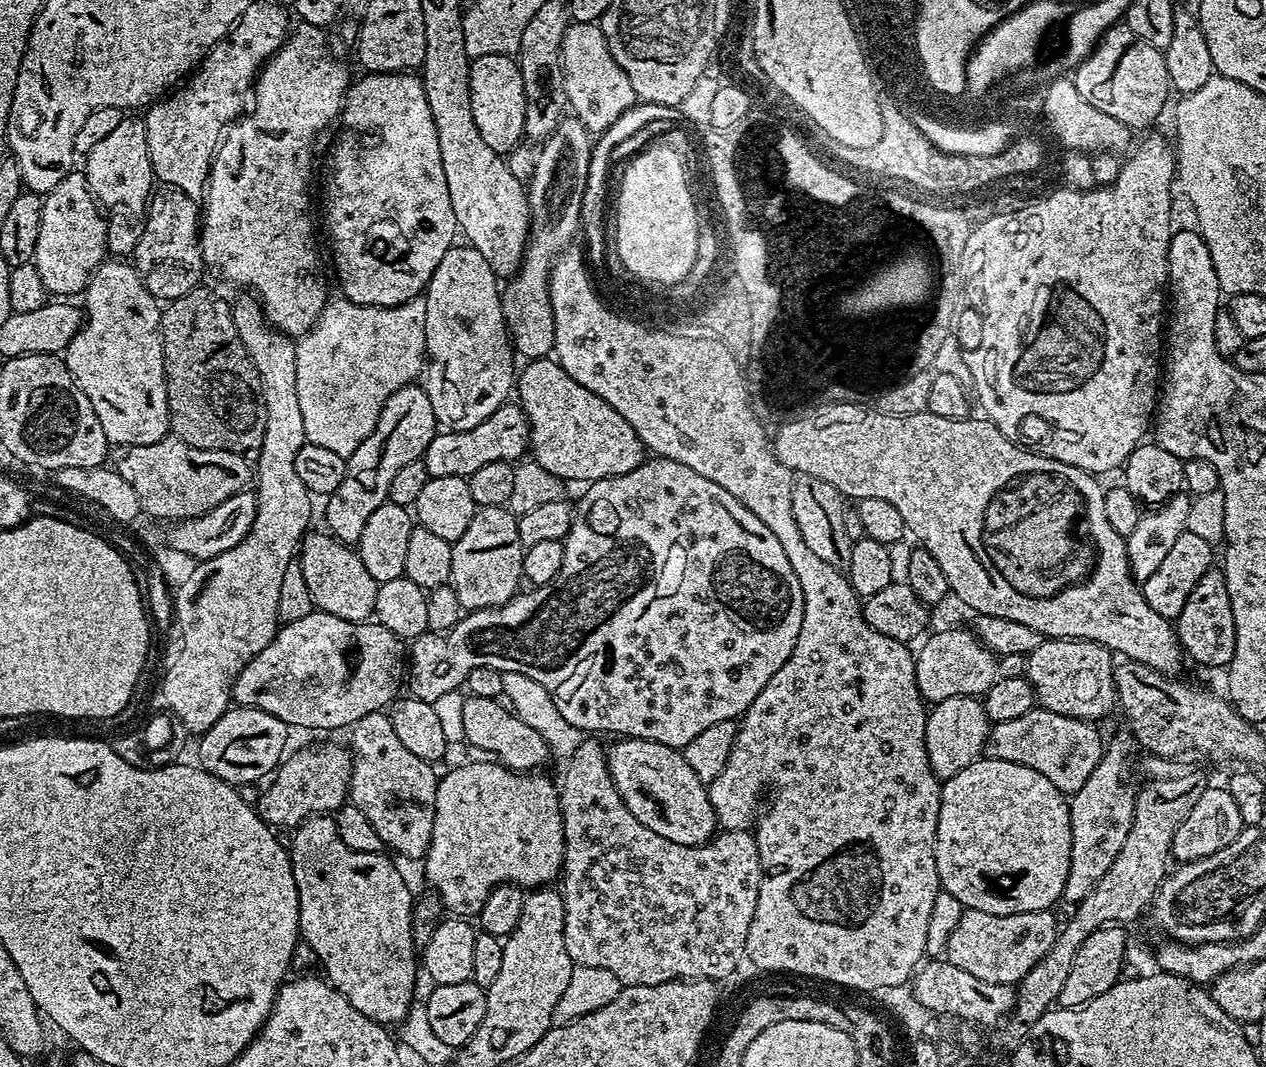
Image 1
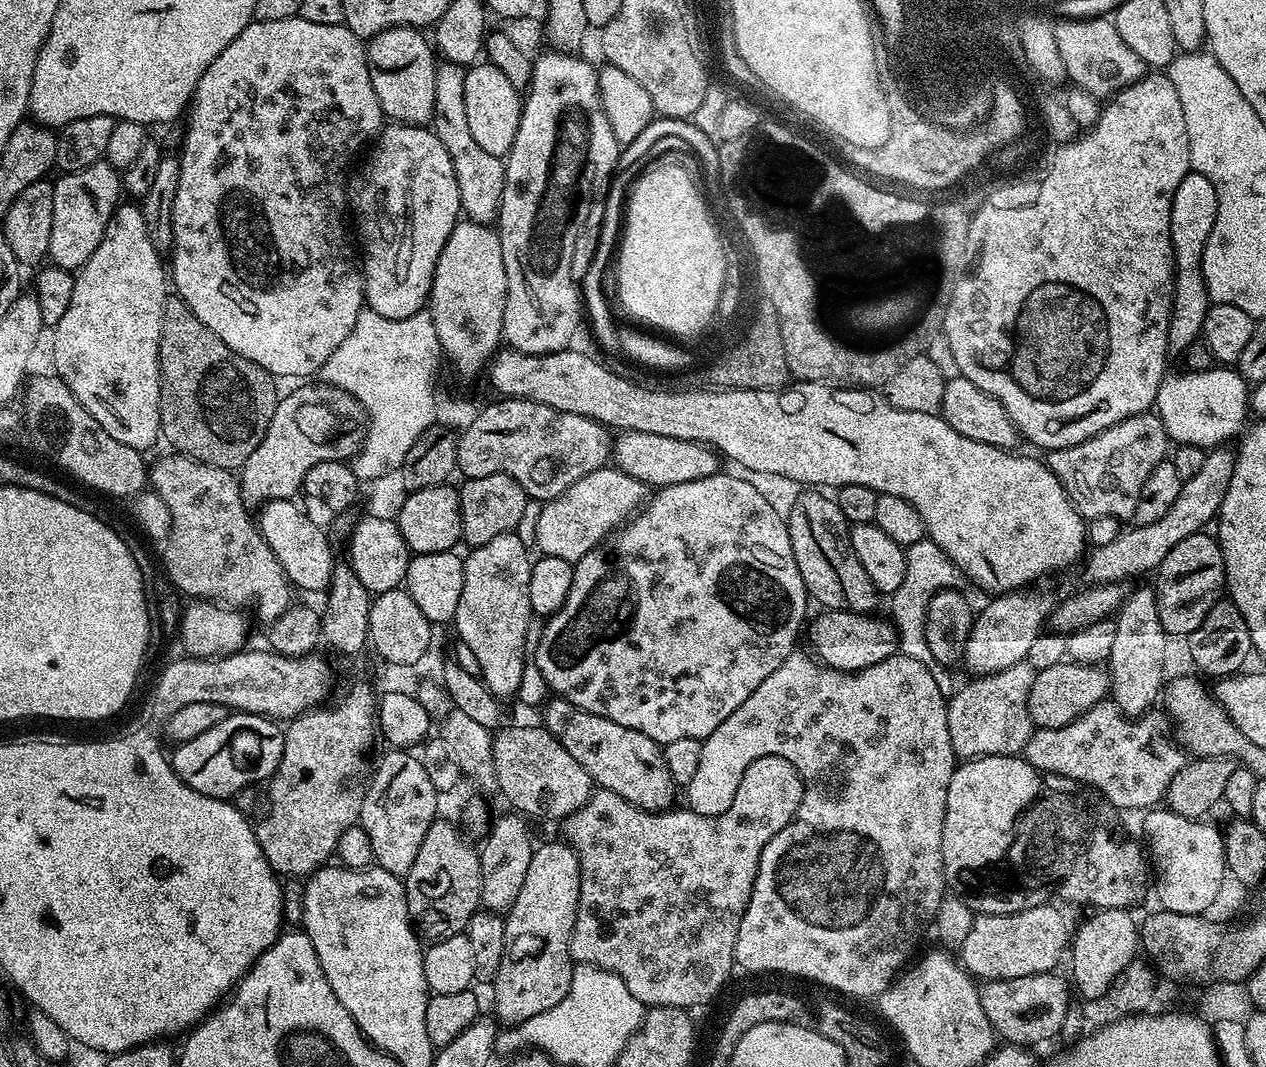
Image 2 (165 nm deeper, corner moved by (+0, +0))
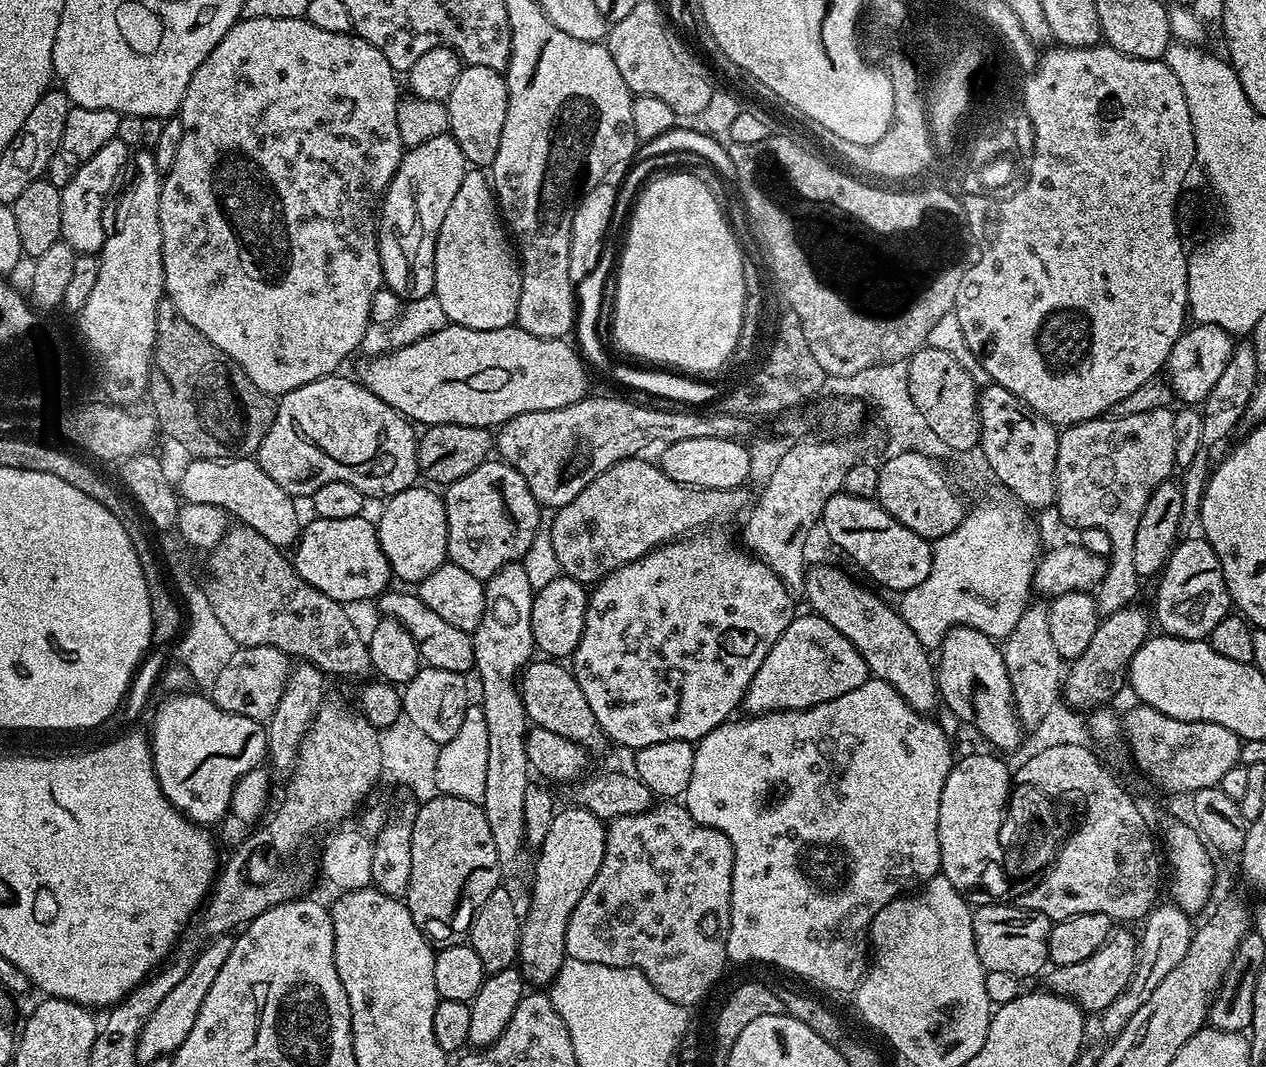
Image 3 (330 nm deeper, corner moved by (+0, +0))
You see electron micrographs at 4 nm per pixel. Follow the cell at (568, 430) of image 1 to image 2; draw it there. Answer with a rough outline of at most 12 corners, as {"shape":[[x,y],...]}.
{"shape":[[620,432],[615,467],[653,489],[722,468],[707,444]]}

